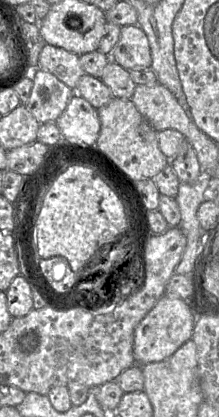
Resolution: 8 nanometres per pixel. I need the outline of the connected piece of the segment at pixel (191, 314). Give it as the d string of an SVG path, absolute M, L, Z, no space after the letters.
M165 294L135 328L133 354L136 364L163 361L172 356L185 342L192 339L199 309L191 301Z

